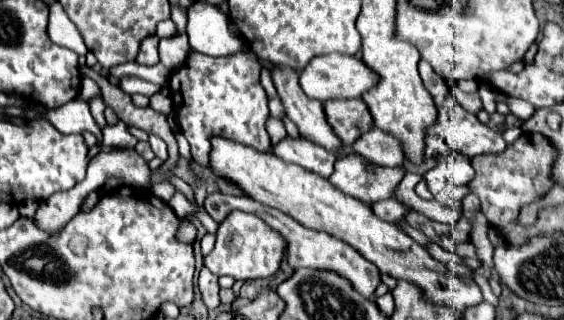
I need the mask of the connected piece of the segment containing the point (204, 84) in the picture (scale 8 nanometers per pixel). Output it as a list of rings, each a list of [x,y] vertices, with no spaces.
[[[246,49],[226,57],[210,57],[194,51],[180,69],[170,73],[176,119],[180,131],[192,147],[192,157],[198,165],[210,165],[212,137],[224,137],[258,151],[268,151],[270,135],[266,131],[266,121],[270,113],[266,91],[260,85],[260,71],[260,61],[252,53],[252,49]]]

